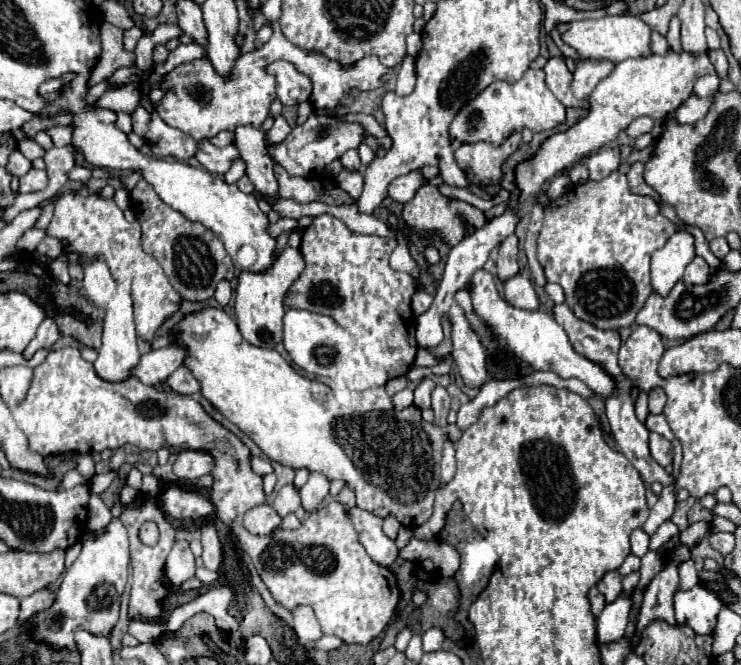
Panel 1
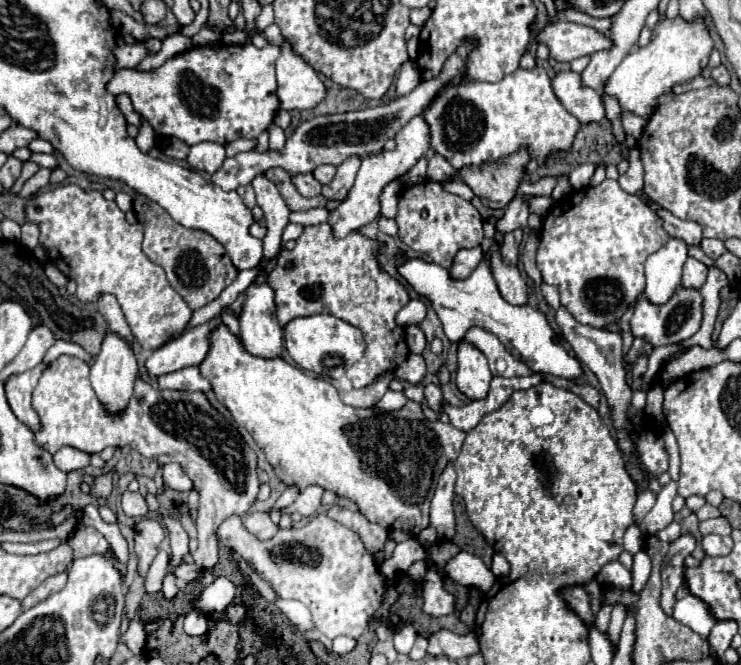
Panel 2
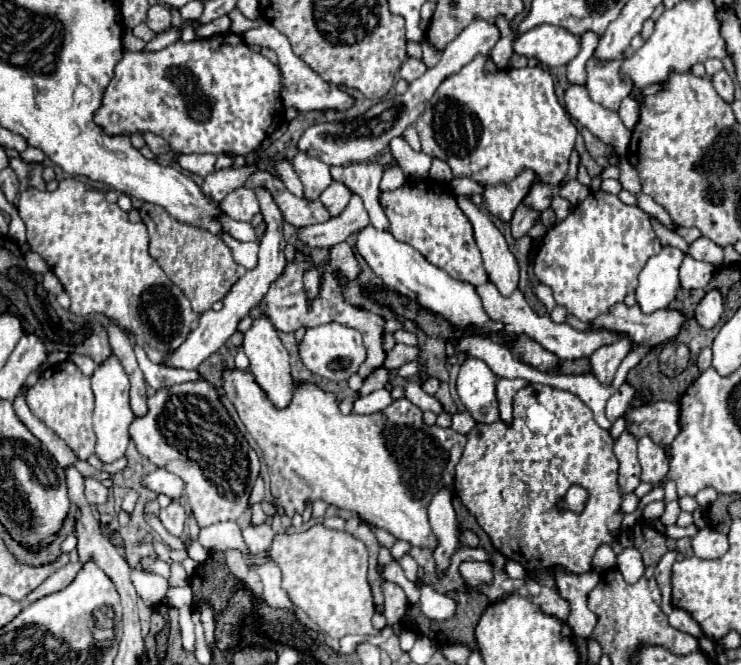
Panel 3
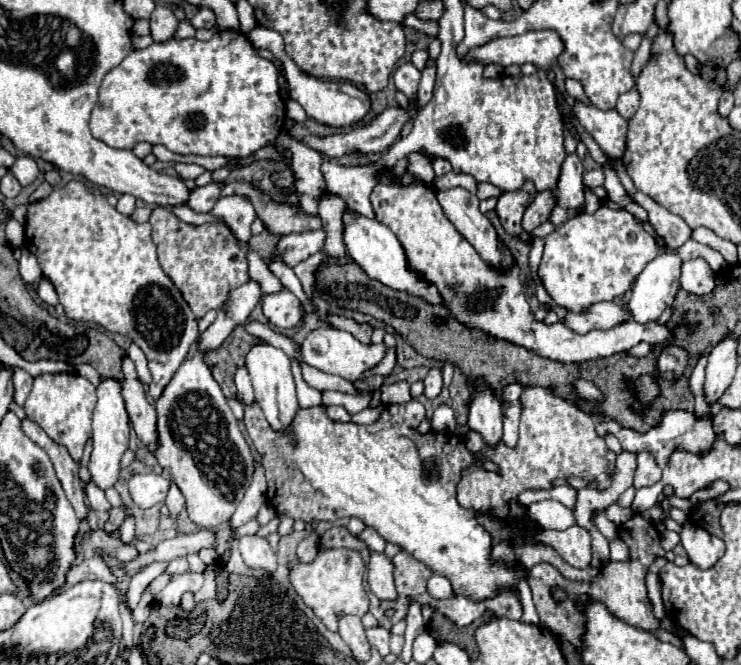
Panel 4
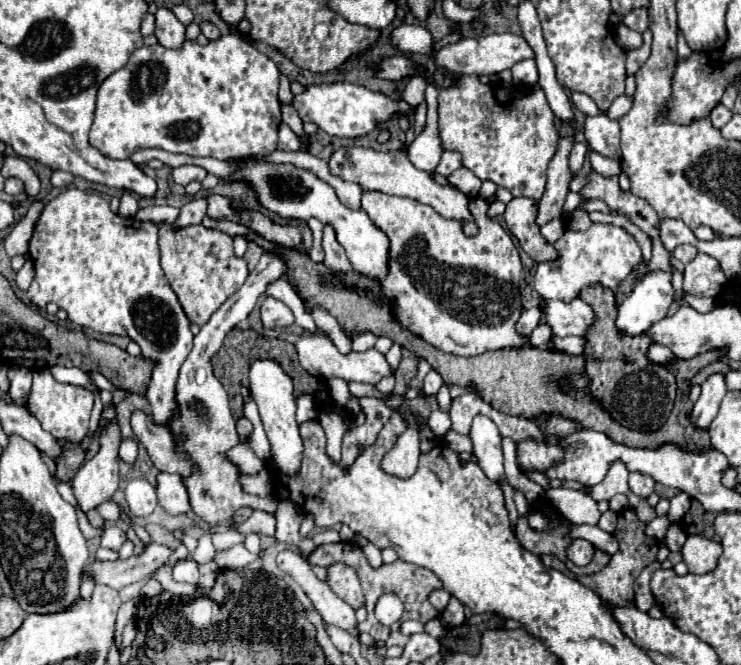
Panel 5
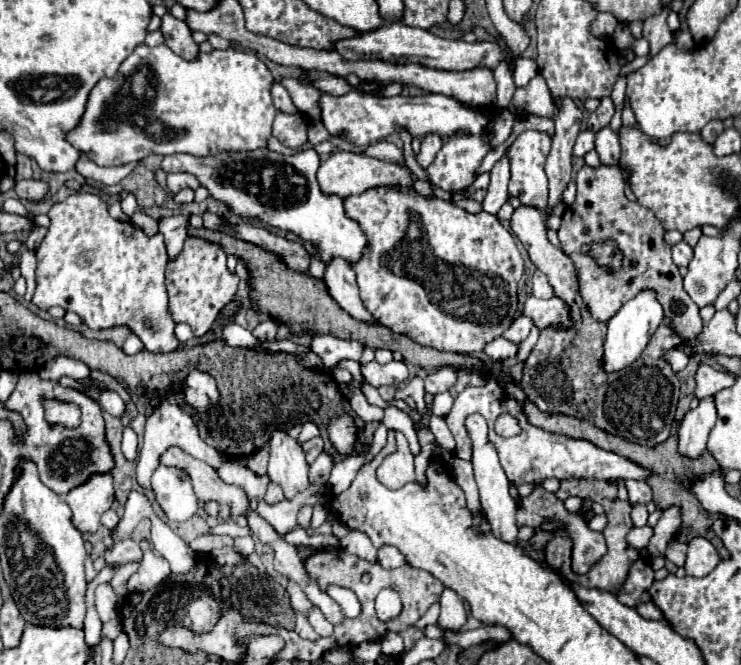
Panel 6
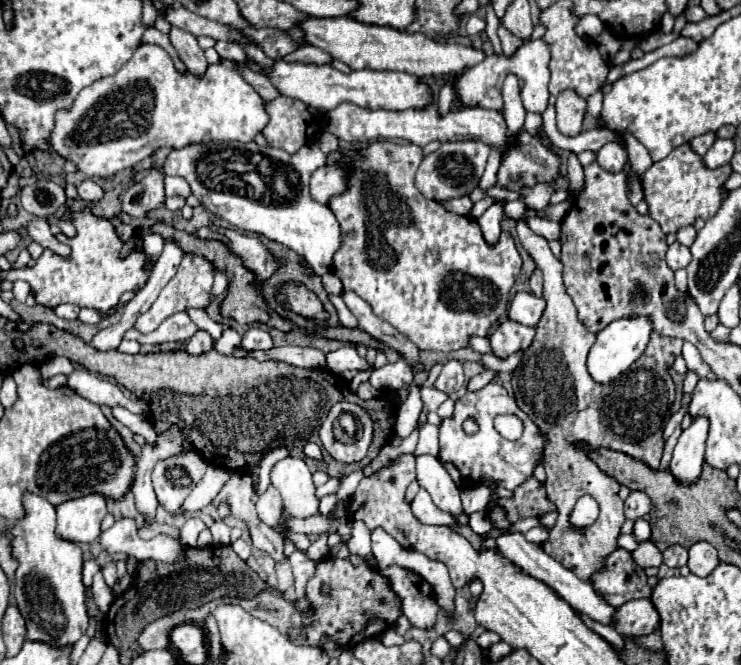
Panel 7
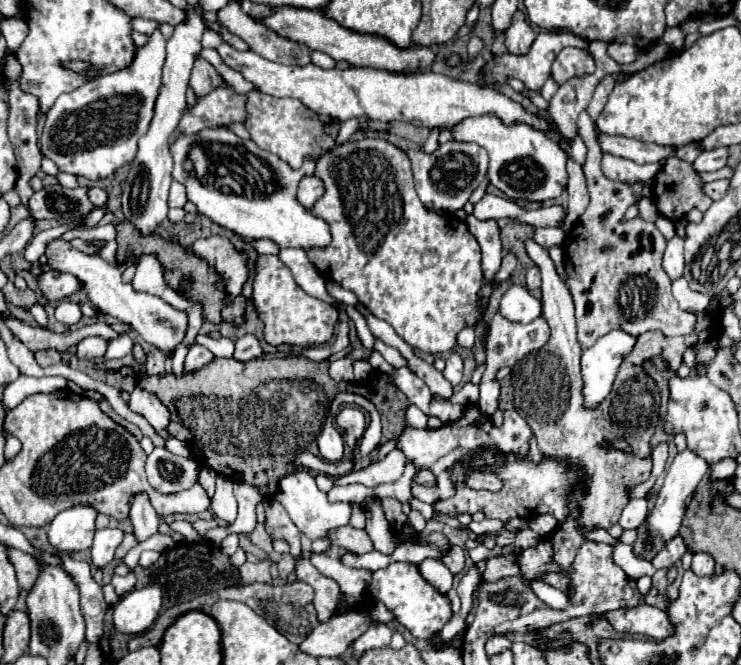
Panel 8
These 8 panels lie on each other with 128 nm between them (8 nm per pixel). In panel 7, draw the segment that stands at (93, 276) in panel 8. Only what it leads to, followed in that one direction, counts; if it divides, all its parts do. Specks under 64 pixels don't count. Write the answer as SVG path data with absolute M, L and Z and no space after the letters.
M36 218L34 222L28 224L28 232L30 232L32 240L38 242L42 248L48 248L48 250L52 250L54 254L60 254L62 258L70 258L70 246L66 246L64 242L60 242L60 240L50 232L46 220Z

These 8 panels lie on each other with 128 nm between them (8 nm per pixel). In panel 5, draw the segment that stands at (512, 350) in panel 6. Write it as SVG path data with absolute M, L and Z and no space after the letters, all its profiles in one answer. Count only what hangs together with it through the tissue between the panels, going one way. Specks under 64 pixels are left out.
M542 324L542 326L538 326L538 328L528 336L526 346L528 346L528 348L540 348L540 350L542 350L542 348L548 344L550 338L552 338L550 328L548 328L546 324Z

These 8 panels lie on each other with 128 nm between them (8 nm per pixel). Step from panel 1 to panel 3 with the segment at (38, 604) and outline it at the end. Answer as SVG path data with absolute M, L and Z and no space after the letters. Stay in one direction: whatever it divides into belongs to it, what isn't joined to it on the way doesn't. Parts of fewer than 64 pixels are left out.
M78 560L68 562L66 566L62 566L60 570L56 570L50 578L46 578L36 590L32 590L32 592L26 596L28 602L34 602L34 600L38 600L38 598L42 598L42 596L48 596L48 594L54 594L54 592L66 588L66 586L76 578L76 574L78 574L80 570L82 570L82 562L78 562Z

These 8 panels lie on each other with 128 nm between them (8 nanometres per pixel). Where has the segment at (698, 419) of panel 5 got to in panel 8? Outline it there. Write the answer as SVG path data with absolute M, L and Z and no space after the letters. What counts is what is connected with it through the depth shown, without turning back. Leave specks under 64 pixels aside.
M684 450L684 452L680 452L680 454L674 458L672 466L670 466L668 472L666 472L664 486L662 486L662 490L660 490L660 492L656 494L656 498L654 498L654 506L652 506L646 522L636 528L638 538L634 540L632 550L634 550L634 554L636 554L638 558L642 558L642 560L652 560L652 558L678 534L678 528L680 528L680 524L682 524L682 516L684 516L684 512L686 512L686 498L696 490L698 482L706 476L708 468L710 468L710 466L706 464L706 460L700 460L700 456L696 456L696 454L690 452L690 450Z

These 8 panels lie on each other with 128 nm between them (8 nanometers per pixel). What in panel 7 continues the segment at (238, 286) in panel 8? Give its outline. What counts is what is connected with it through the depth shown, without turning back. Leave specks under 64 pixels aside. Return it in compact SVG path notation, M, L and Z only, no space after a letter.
M208 226L208 228L200 228L196 232L198 238L202 240L220 240L226 244L226 248L238 256L242 260L242 264L254 272L254 282L264 282L266 278L270 278L276 270L276 262L272 258L272 254L262 246L262 242L254 236L246 236L240 234L236 230L230 228L220 228L220 226Z

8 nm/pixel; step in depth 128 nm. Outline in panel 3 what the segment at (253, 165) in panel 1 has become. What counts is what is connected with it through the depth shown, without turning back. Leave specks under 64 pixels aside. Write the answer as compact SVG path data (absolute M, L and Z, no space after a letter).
M258 188L256 190L256 196L258 196L258 202L260 202L260 212L264 216L264 222L266 222L266 234L264 238L260 240L260 254L258 254L258 266L254 270L248 270L232 288L230 292L224 296L222 300L222 310L220 312L214 312L214 310L208 310L200 316L200 324L194 332L190 332L188 340L176 350L172 352L172 356L168 356L166 360L166 366L174 366L174 368L184 368L184 370L196 370L200 362L204 362L210 354L214 354L238 328L240 320L248 316L248 312L258 306L262 302L262 298L266 296L270 284L282 276L284 268L286 268L286 258L284 258L284 236L282 236L282 216L280 216L280 210L276 208L276 204L272 204L272 196L268 196L268 192L264 192L264 188Z

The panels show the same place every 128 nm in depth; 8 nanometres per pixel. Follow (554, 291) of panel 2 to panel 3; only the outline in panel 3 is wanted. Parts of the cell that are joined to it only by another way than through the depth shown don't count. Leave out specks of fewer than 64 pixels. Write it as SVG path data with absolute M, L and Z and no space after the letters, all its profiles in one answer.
M538 284L538 288L536 288L536 296L538 296L538 300L546 306L546 310L552 312L552 308L556 306L554 296L552 296L552 290L550 290L548 286L544 286L544 284Z

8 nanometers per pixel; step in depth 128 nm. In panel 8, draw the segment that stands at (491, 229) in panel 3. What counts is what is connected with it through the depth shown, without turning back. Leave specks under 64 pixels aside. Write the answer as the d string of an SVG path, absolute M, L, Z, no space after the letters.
M304 176L298 184L298 192L296 192L296 200L304 206L304 208L312 208L312 204L324 194L324 184L320 184L320 180L316 180L314 176Z

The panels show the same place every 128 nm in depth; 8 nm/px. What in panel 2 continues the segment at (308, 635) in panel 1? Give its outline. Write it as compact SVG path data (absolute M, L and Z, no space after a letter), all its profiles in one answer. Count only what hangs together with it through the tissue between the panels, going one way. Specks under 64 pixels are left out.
M276 598L276 606L282 610L282 614L284 614L298 630L310 630L310 628L314 628L312 616L310 616L310 612L304 608L304 604L300 604L300 602L296 602L296 600Z

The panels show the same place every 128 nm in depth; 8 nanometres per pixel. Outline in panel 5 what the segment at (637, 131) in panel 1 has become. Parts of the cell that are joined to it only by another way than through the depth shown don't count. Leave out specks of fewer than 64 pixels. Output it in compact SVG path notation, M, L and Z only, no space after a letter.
M622 94L622 96L618 96L618 98L612 102L612 106L608 108L606 116L612 118L612 120L620 120L624 114L630 112L630 108L632 108L632 98L628 98L628 96Z

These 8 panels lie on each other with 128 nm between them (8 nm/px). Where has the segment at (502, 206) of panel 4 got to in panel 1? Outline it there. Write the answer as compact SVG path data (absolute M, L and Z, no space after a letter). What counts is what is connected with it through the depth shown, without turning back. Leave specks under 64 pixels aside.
M514 132L500 148L492 144L462 144L454 156L462 172L472 184L482 186L500 186L502 180L502 164L510 154L518 150L522 142L522 134Z

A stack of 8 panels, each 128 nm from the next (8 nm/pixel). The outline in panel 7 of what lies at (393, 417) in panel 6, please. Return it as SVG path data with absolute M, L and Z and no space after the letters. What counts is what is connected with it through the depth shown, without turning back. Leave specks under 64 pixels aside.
M424 454L416 458L416 480L442 512L448 512L452 516L462 514L460 488L452 484L452 478L440 460L436 460L436 456Z

